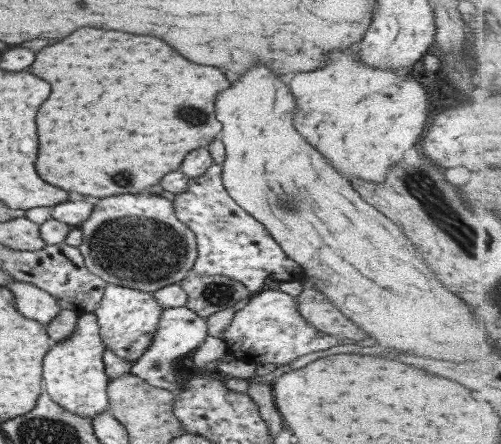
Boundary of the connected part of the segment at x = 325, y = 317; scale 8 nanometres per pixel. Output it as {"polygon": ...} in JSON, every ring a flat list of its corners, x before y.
{"polygon":[[311,287,302,289,294,299,297,312,309,327,337,338,351,338,351,340,367,338,365,332,361,332,317,290]]}

